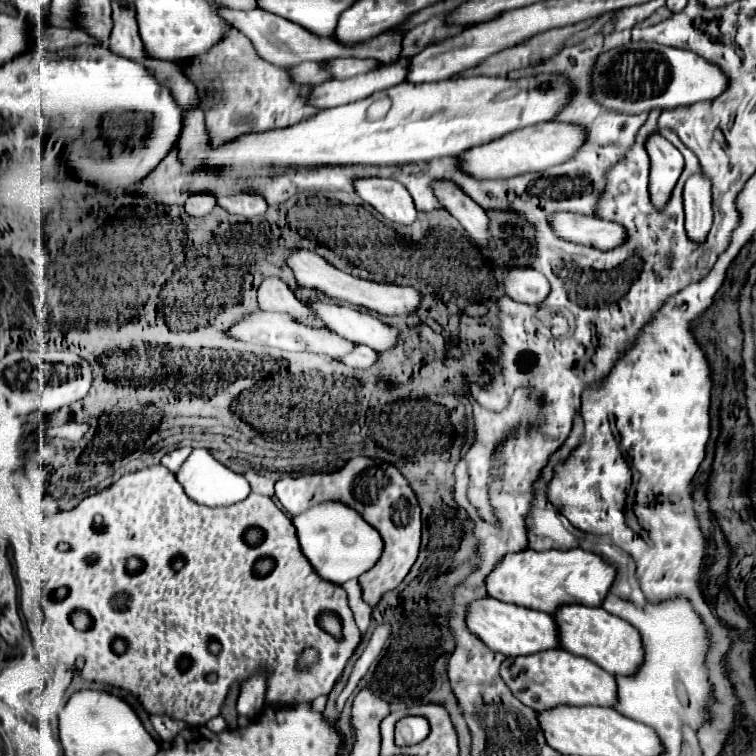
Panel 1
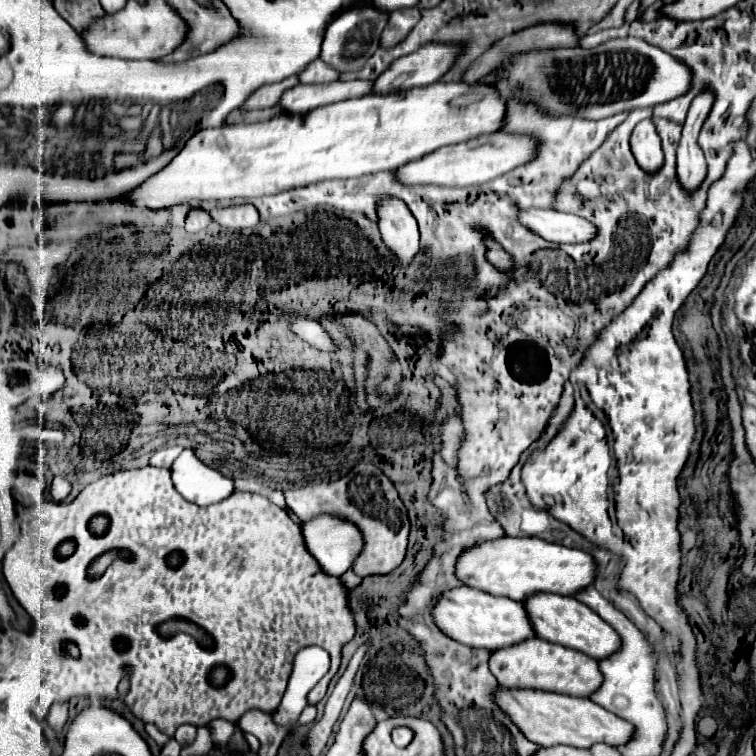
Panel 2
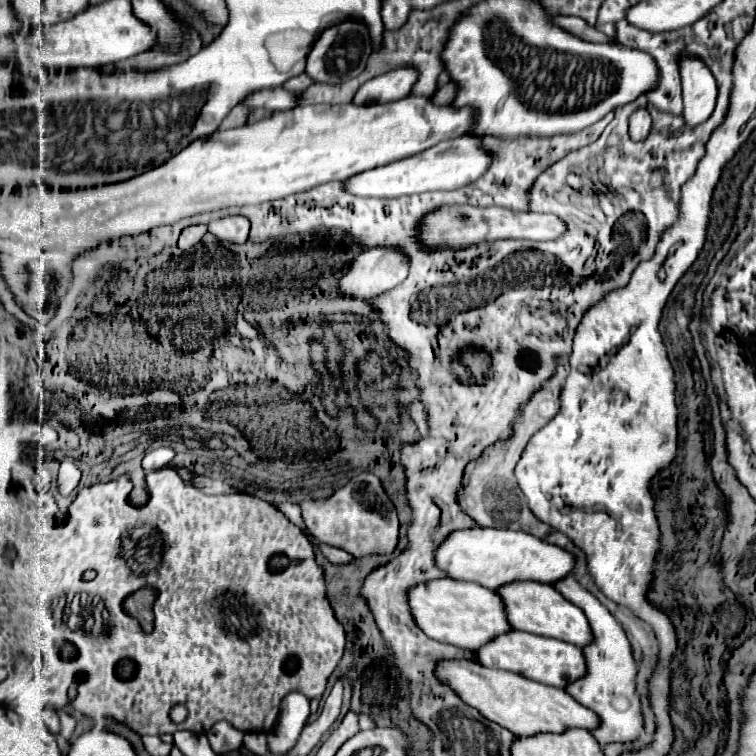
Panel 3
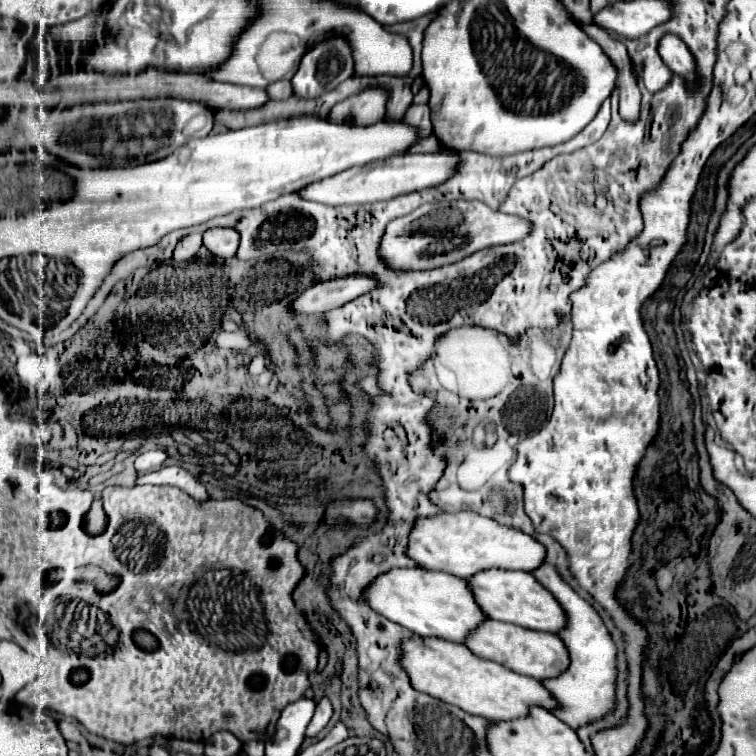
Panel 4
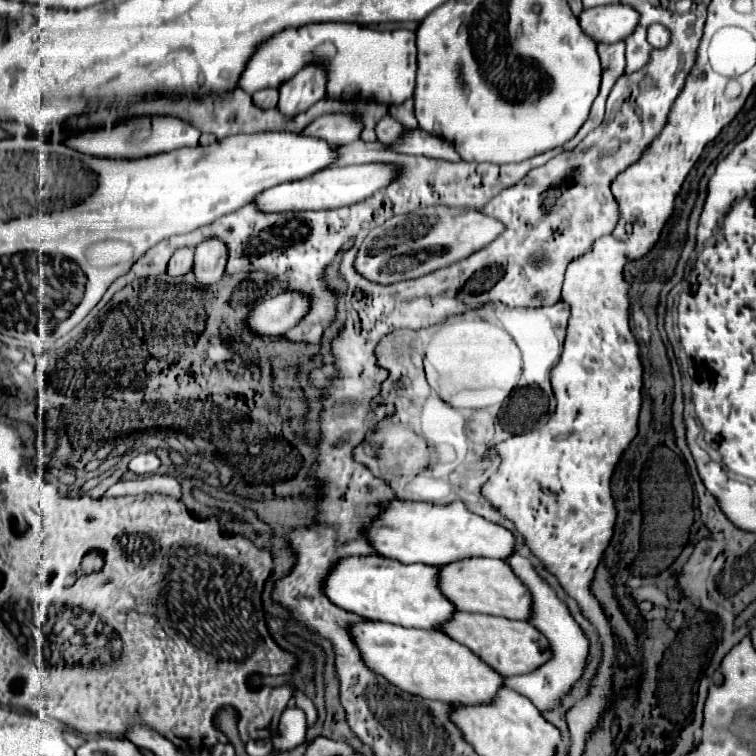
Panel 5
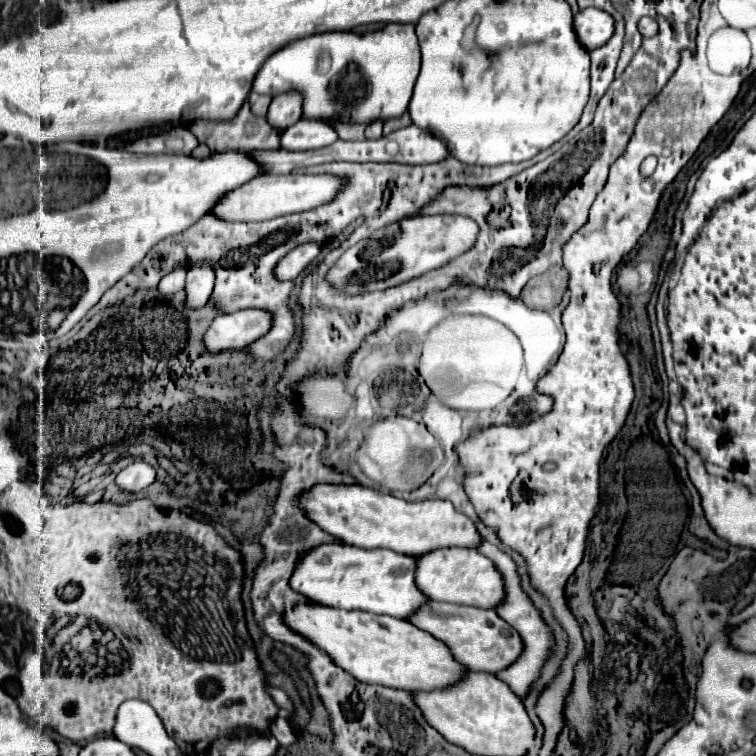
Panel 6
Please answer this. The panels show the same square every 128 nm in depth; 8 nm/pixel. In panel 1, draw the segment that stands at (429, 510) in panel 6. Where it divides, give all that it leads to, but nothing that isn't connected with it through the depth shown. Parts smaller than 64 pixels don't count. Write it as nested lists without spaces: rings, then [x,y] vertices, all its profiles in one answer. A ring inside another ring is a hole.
[[[574,548],[566,552],[524,550],[518,554],[508,554],[488,576],[486,588],[488,588],[488,594],[496,600],[554,614],[568,604],[600,608],[604,604],[604,598],[610,594],[614,580],[616,580],[616,570],[612,568],[612,564],[606,564],[602,556],[588,550],[582,550],[582,548]]]

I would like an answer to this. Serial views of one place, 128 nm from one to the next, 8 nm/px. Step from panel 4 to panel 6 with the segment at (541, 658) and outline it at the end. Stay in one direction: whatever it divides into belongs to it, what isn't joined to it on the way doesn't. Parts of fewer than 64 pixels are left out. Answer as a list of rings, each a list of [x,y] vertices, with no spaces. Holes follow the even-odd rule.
[[[428,602],[426,606],[416,612],[410,620],[414,626],[430,632],[438,640],[446,642],[452,648],[454,658],[464,664],[468,670],[498,674],[500,670],[512,666],[524,652],[522,636],[518,636],[516,628],[502,620],[494,610],[482,610],[472,606],[458,606],[458,604],[444,604],[444,602]]]

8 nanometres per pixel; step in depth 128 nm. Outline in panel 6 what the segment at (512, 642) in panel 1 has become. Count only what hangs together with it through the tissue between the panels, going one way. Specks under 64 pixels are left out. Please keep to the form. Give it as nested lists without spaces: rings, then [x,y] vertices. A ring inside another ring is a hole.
[[[322,544],[308,552],[292,574],[292,588],[306,598],[342,610],[362,610],[388,614],[408,620],[424,604],[428,596],[416,588],[416,560],[392,550],[364,550],[348,544]]]

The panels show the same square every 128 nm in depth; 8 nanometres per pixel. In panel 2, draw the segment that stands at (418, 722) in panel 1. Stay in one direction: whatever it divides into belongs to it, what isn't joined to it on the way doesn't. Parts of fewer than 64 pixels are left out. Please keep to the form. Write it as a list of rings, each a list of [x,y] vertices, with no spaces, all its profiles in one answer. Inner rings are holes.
[[[406,726],[394,728],[392,734],[394,734],[394,742],[396,742],[398,746],[406,746],[406,744],[410,744],[412,738],[414,738],[414,732],[412,732],[410,728],[406,728]]]

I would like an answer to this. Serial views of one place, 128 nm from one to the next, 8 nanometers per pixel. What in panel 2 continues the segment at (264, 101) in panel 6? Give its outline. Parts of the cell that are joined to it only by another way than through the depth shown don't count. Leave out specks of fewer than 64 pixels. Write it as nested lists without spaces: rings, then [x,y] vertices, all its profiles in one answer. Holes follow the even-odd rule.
[[[320,58],[312,60],[312,64],[308,64],[308,68],[300,74],[300,82],[304,82],[304,84],[332,82],[338,78],[340,78],[340,72],[336,72],[336,68],[332,68],[330,64],[324,64],[324,60],[320,60]]]

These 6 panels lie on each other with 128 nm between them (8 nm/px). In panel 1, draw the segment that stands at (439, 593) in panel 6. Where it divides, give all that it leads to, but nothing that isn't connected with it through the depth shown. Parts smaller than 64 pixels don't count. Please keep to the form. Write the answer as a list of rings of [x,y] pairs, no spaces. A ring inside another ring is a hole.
[[[578,604],[564,606],[554,614],[560,630],[560,646],[576,656],[584,656],[610,672],[612,676],[634,676],[640,664],[644,664],[644,644],[640,632],[626,620],[602,610],[584,608]]]

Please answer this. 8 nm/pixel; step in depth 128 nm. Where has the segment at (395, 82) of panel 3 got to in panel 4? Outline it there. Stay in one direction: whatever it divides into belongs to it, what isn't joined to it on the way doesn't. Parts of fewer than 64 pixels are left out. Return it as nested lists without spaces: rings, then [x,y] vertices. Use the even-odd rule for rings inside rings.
[[[366,88],[364,92],[338,102],[332,108],[332,112],[338,112],[338,120],[342,120],[340,114],[348,114],[348,122],[352,124],[374,124],[376,120],[382,120],[382,116],[386,114],[386,104],[388,90]]]

